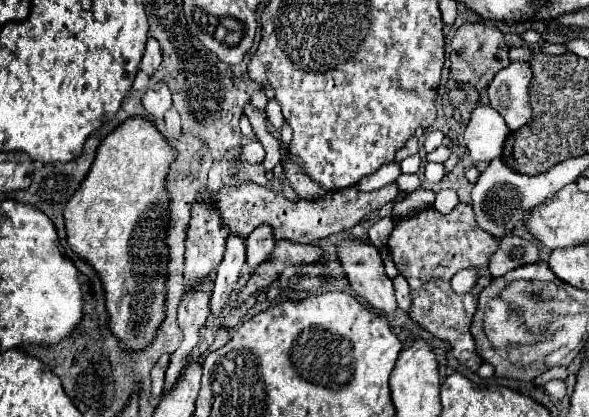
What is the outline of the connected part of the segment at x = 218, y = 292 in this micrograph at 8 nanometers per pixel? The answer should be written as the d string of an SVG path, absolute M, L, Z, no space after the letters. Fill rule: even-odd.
M228 235L224 259L216 269L212 291L212 313L218 315L228 305L228 295L240 279L240 271L246 263L246 241L240 235Z

